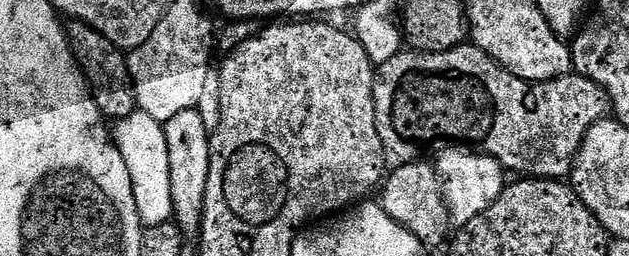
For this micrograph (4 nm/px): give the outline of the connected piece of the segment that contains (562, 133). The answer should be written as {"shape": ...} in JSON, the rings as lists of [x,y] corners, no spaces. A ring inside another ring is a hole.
{"shape":[[[464,44],[452,50],[433,52],[432,54],[427,53],[425,50],[416,50],[414,48],[408,49],[406,52],[400,52],[397,56],[393,56],[393,60],[384,62],[378,67],[377,81],[375,83],[377,128],[381,132],[383,148],[388,155],[395,157],[396,154],[399,160],[403,162],[413,162],[427,156],[430,150],[442,152],[448,148],[470,148],[472,151],[487,154],[489,157],[498,160],[503,165],[504,171],[511,172],[511,170],[516,170],[519,173],[516,175],[533,178],[566,179],[576,165],[589,128],[593,128],[593,124],[604,121],[608,117],[607,110],[609,114],[609,95],[603,87],[599,86],[591,78],[585,78],[581,74],[572,72],[566,74],[563,78],[554,78],[548,82],[526,82],[523,78],[518,78],[516,74],[511,74],[503,66],[500,66],[484,50],[480,50],[474,44]]]}

